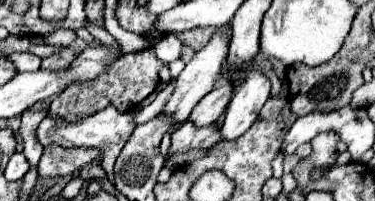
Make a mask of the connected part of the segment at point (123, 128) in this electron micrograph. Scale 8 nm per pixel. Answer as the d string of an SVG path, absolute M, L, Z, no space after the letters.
M107 107L99 113L93 113L91 117L81 119L79 123L69 123L69 121L55 121L51 117L45 117L39 127L37 127L37 139L41 145L51 145L57 143L61 147L87 147L87 149L97 149L101 153L99 161L101 167L105 169L105 173L109 175L109 179L113 179L113 165L121 153L121 149L125 147L125 141L129 141L133 129L135 129L135 117L137 111L127 111L121 113L115 107Z

